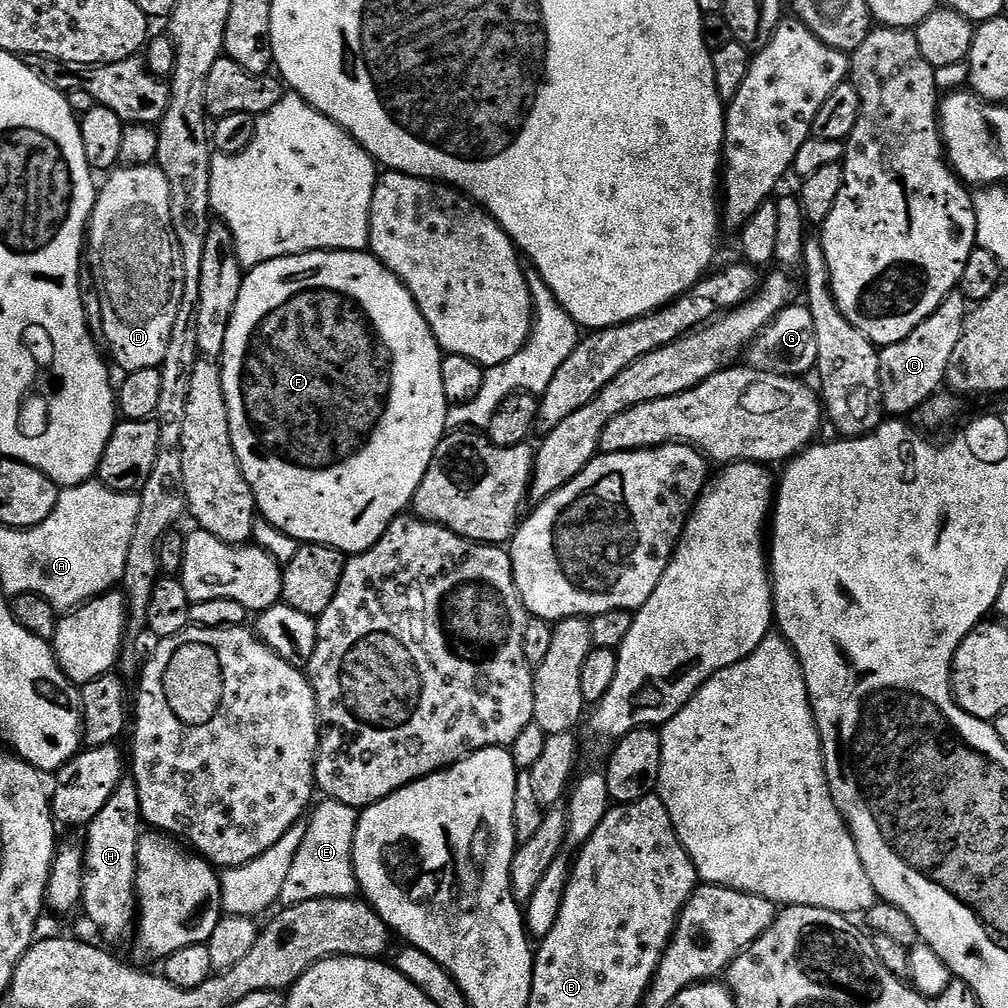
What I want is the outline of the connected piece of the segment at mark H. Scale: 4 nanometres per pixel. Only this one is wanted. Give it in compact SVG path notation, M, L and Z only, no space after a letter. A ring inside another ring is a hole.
M125 778L110 794L110 802L102 806L98 818L86 826L88 837L82 840L84 850L84 889L80 895L82 912L100 931L99 939L105 945L120 944L133 939L138 924L138 897L136 895L136 867L138 846L142 835L142 817L135 780Z

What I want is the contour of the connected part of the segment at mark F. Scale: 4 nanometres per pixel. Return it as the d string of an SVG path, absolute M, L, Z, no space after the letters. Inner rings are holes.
M371 251L307 252L274 258L270 262L262 262L257 268L247 269L234 314L230 318L230 330L226 330L220 373L226 394L226 410L230 414L230 438L234 454L254 494L259 515L290 538L305 544L325 544L345 554L365 552L376 545L388 531L388 525L411 505L446 435L450 405L446 390L442 390L443 361L438 342L426 318L418 310L410 290Z

